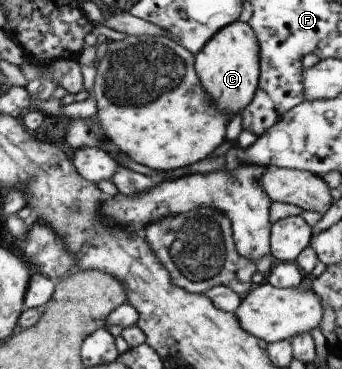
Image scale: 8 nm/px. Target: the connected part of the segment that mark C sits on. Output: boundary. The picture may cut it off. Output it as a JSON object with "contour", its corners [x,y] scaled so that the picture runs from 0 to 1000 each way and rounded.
{"contour":[[[690,54],[652,73],[573,149],[588,225],[623,247],[620,274],[643,298],[687,312],[740,271],[760,214],[760,125],[725,62]]]}

